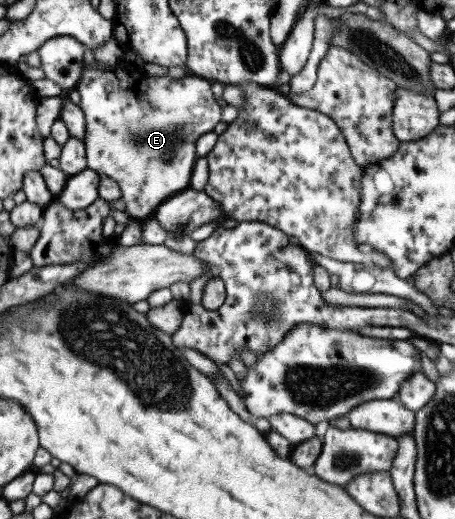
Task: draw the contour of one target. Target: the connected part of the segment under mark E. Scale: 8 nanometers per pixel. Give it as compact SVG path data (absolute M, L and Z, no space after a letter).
M116 62L112 66L106 65L106 67L99 67L99 65L91 67L84 64L81 79L74 89L79 93L80 102L78 107L82 110L85 121L85 132L82 141L85 146L86 169L92 169L92 171L116 181L118 189L120 189L120 199L125 203L123 211L126 215L143 221L150 217L156 207L166 198L189 188L191 171L195 160L198 158L195 155L195 142L200 135L212 132L214 125L220 121L221 107L218 106L212 92L210 92L210 81L190 74L187 74L183 79L172 79L167 74L162 75L162 77L150 77L143 72L142 66L134 67Z

